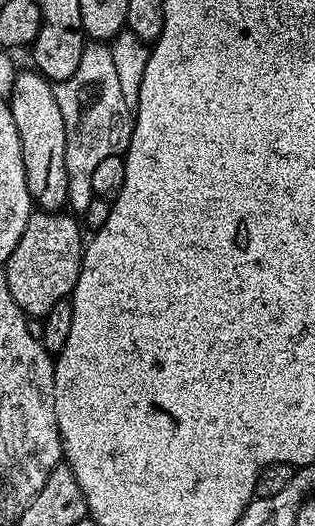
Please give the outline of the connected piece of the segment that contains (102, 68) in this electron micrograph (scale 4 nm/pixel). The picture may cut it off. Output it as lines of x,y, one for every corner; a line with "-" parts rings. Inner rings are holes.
84,44
81,61
77,63
77,71
73,71
69,79
58,82
54,90
57,107
61,107
61,119
65,119
65,171
69,179
67,205
72,214
81,215
95,197
93,195
94,169
103,160
109,159
109,155
126,154
131,142
133,117
129,112
129,106
125,103
125,95
121,95
121,82
117,79
117,66
113,63
110,44

